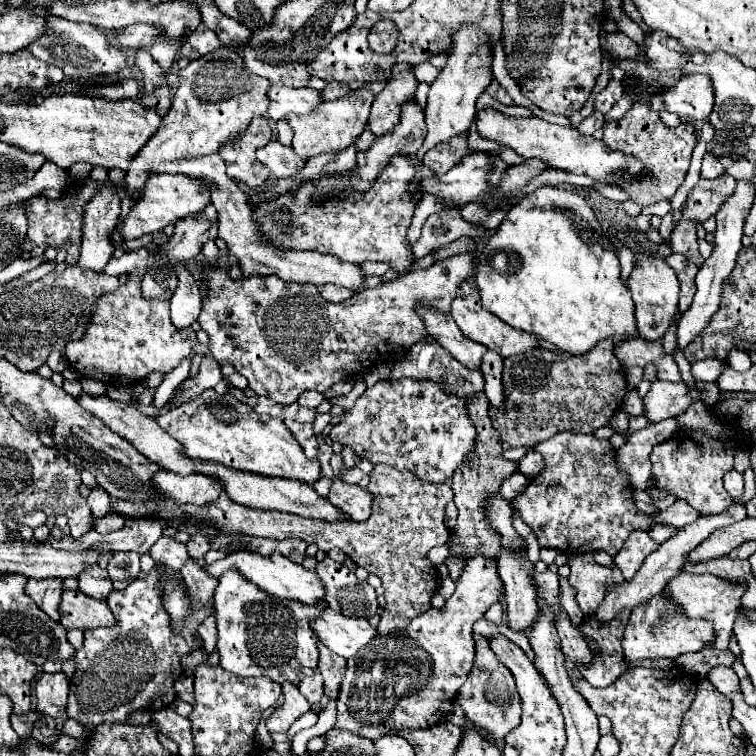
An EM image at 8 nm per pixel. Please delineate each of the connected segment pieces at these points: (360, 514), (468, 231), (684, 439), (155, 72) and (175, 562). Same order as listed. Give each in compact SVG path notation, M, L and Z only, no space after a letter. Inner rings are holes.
M334 479L334 485L330 489L328 501L340 509L348 521L364 521L370 515L372 495L368 489L362 489L358 485L348 485L340 479Z
M458 209L434 213L426 219L422 227L422 237L414 243L414 259L428 255L432 249L448 245L458 237L482 237L484 231L484 227L464 221Z
M680 429L672 439L658 443L652 449L654 481L658 489L674 493L678 499L688 501L700 515L720 513L732 505L732 497L722 487L722 477L734 467L734 453L746 447L746 439L738 435L710 437L702 429Z
M138 49L136 51L136 67L142 73L142 81L144 81L144 91L152 93L156 87L166 85L166 75L164 71L160 71L160 65L152 59L152 55L148 53L148 49Z
M162 535L152 547L150 547L150 557L156 561L156 563L162 563L170 569L176 569L184 565L184 559L190 559L188 551L186 551L186 545L176 541L174 537L168 537L168 535Z

